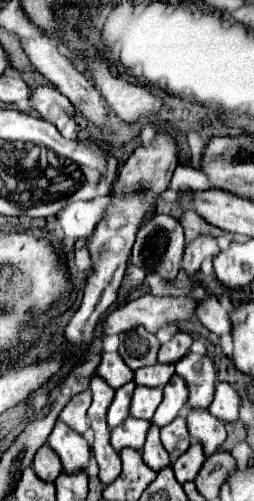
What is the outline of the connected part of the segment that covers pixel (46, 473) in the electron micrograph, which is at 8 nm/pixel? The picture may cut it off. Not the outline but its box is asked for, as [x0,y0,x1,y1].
[32,444,62,482]

